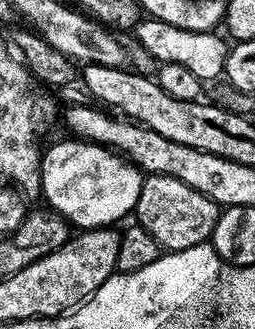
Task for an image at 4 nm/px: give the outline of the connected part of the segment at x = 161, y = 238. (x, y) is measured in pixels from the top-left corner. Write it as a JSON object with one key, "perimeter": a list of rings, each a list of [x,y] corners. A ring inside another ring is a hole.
{"perimeter":[[[146,175],[133,214],[138,215],[137,226],[148,229],[148,233],[156,237],[159,248],[183,251],[192,249],[192,245],[205,243],[213,236],[220,208],[211,199],[204,197],[204,193],[196,193],[192,185],[184,185],[184,181],[176,177]]]}

